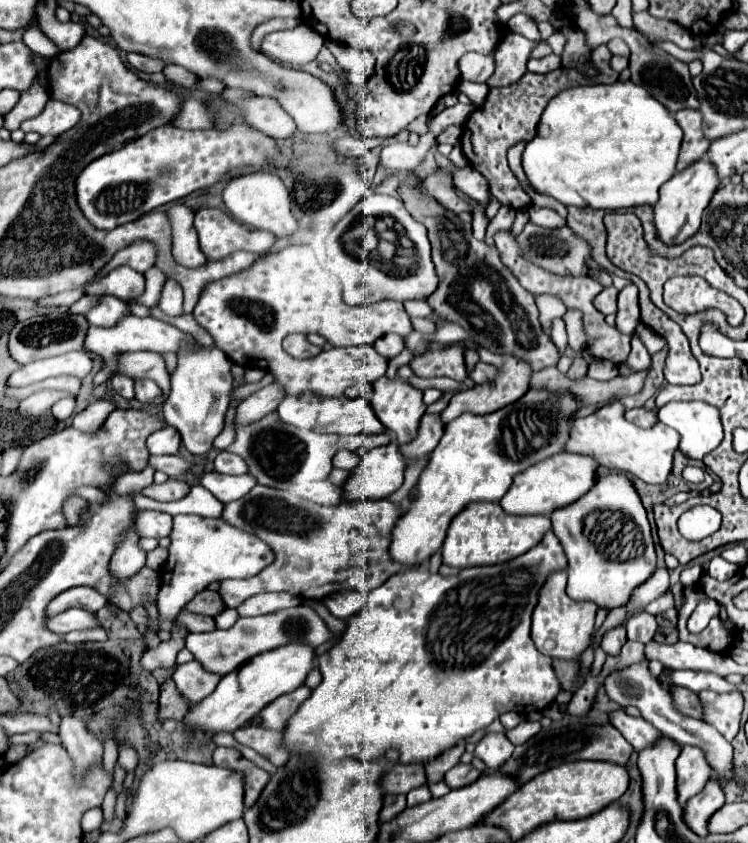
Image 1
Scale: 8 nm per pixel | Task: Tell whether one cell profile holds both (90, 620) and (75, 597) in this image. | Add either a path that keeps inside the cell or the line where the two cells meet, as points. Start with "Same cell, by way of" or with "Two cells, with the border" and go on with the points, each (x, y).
Two cells, with the border (46, 620), (72, 608), (81, 608), (82, 610), (97, 614)

